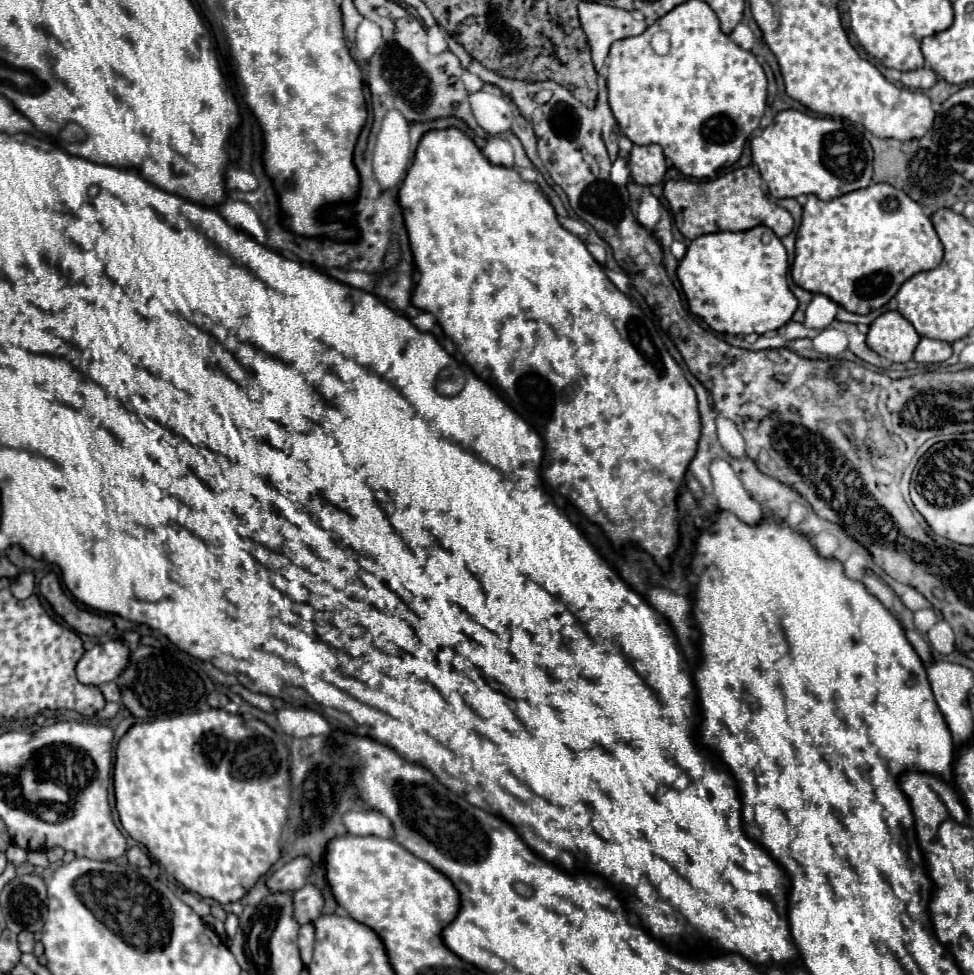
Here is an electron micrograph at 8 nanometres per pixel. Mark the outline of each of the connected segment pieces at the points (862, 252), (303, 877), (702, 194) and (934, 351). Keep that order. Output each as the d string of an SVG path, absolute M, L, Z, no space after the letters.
M871 184L863 190L849 192L829 202L823 202L813 194L807 196L807 204L803 206L803 220L797 230L791 276L801 288L813 294L829 296L849 312L869 314L871 310L885 306L905 280L909 280L913 274L933 270L941 258L943 244L931 220L923 214L923 208L891 184Z
M297 856L291 862L287 862L283 868L273 872L267 878L267 886L271 892L295 892L305 886L309 874L311 874L311 858Z
M755 166L737 168L717 180L705 180L699 184L697 180L669 180L665 182L663 192L665 198L669 200L679 232L689 240L719 230L741 232L759 224L769 226L779 238L787 236L793 230L791 214L767 198L761 174L757 172Z
M921 338L921 342L915 348L913 358L917 362L923 362L923 364L937 364L937 362L945 362L951 354L953 354L953 350L951 350L949 342L941 342L941 340L933 340L933 338Z

